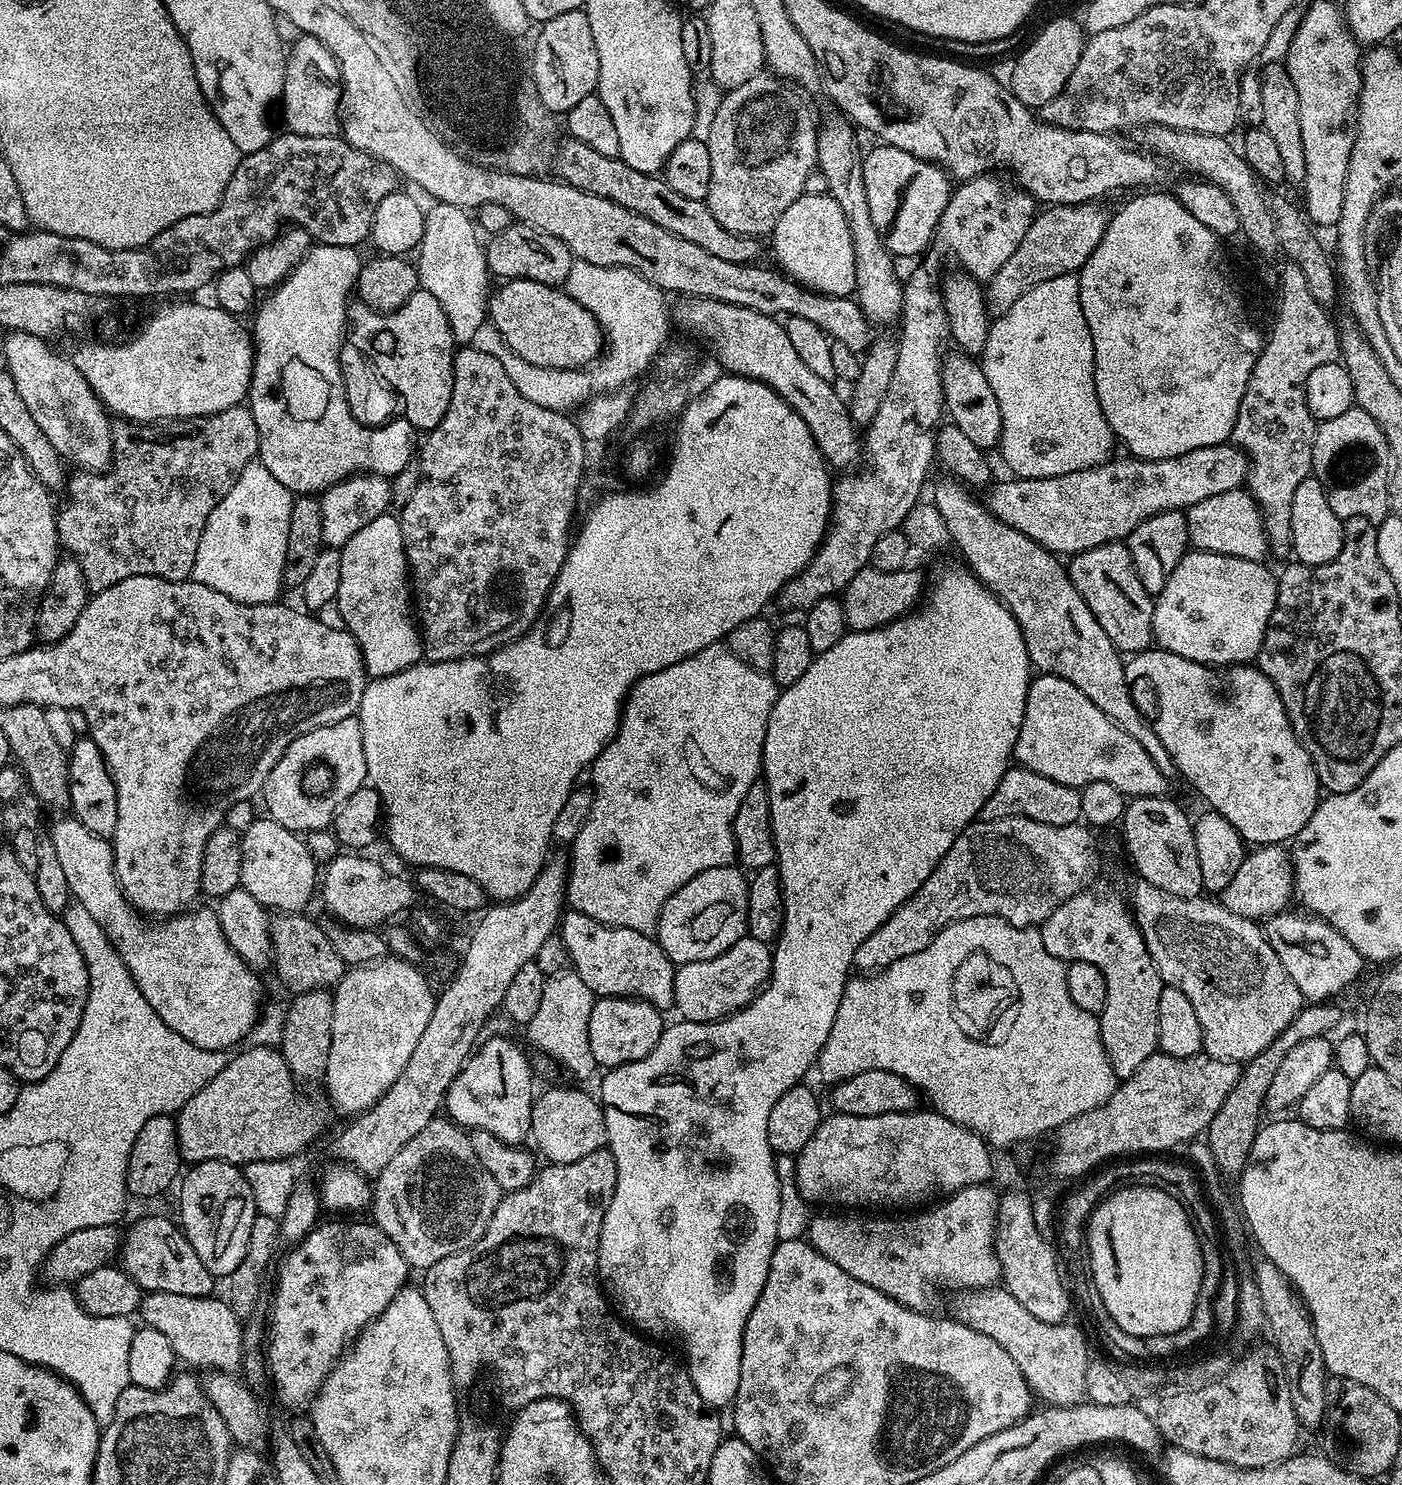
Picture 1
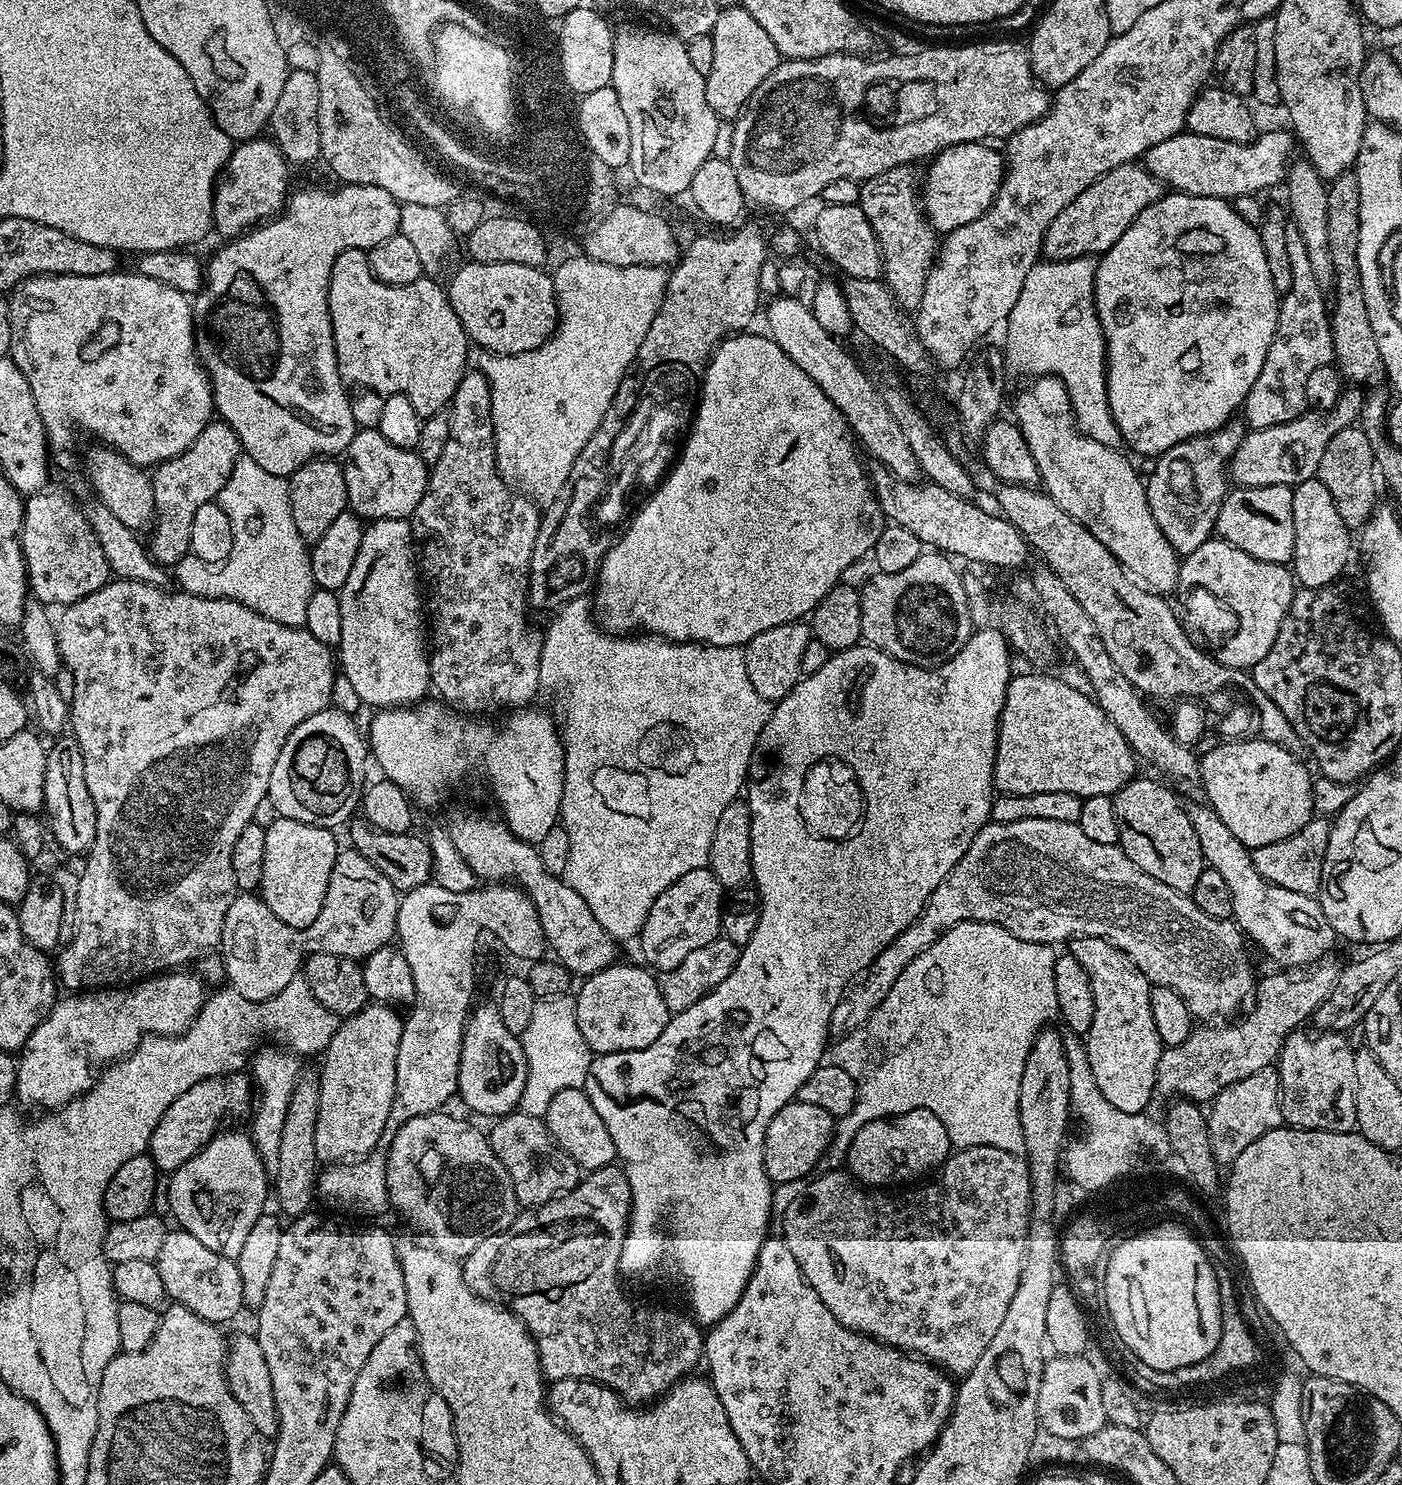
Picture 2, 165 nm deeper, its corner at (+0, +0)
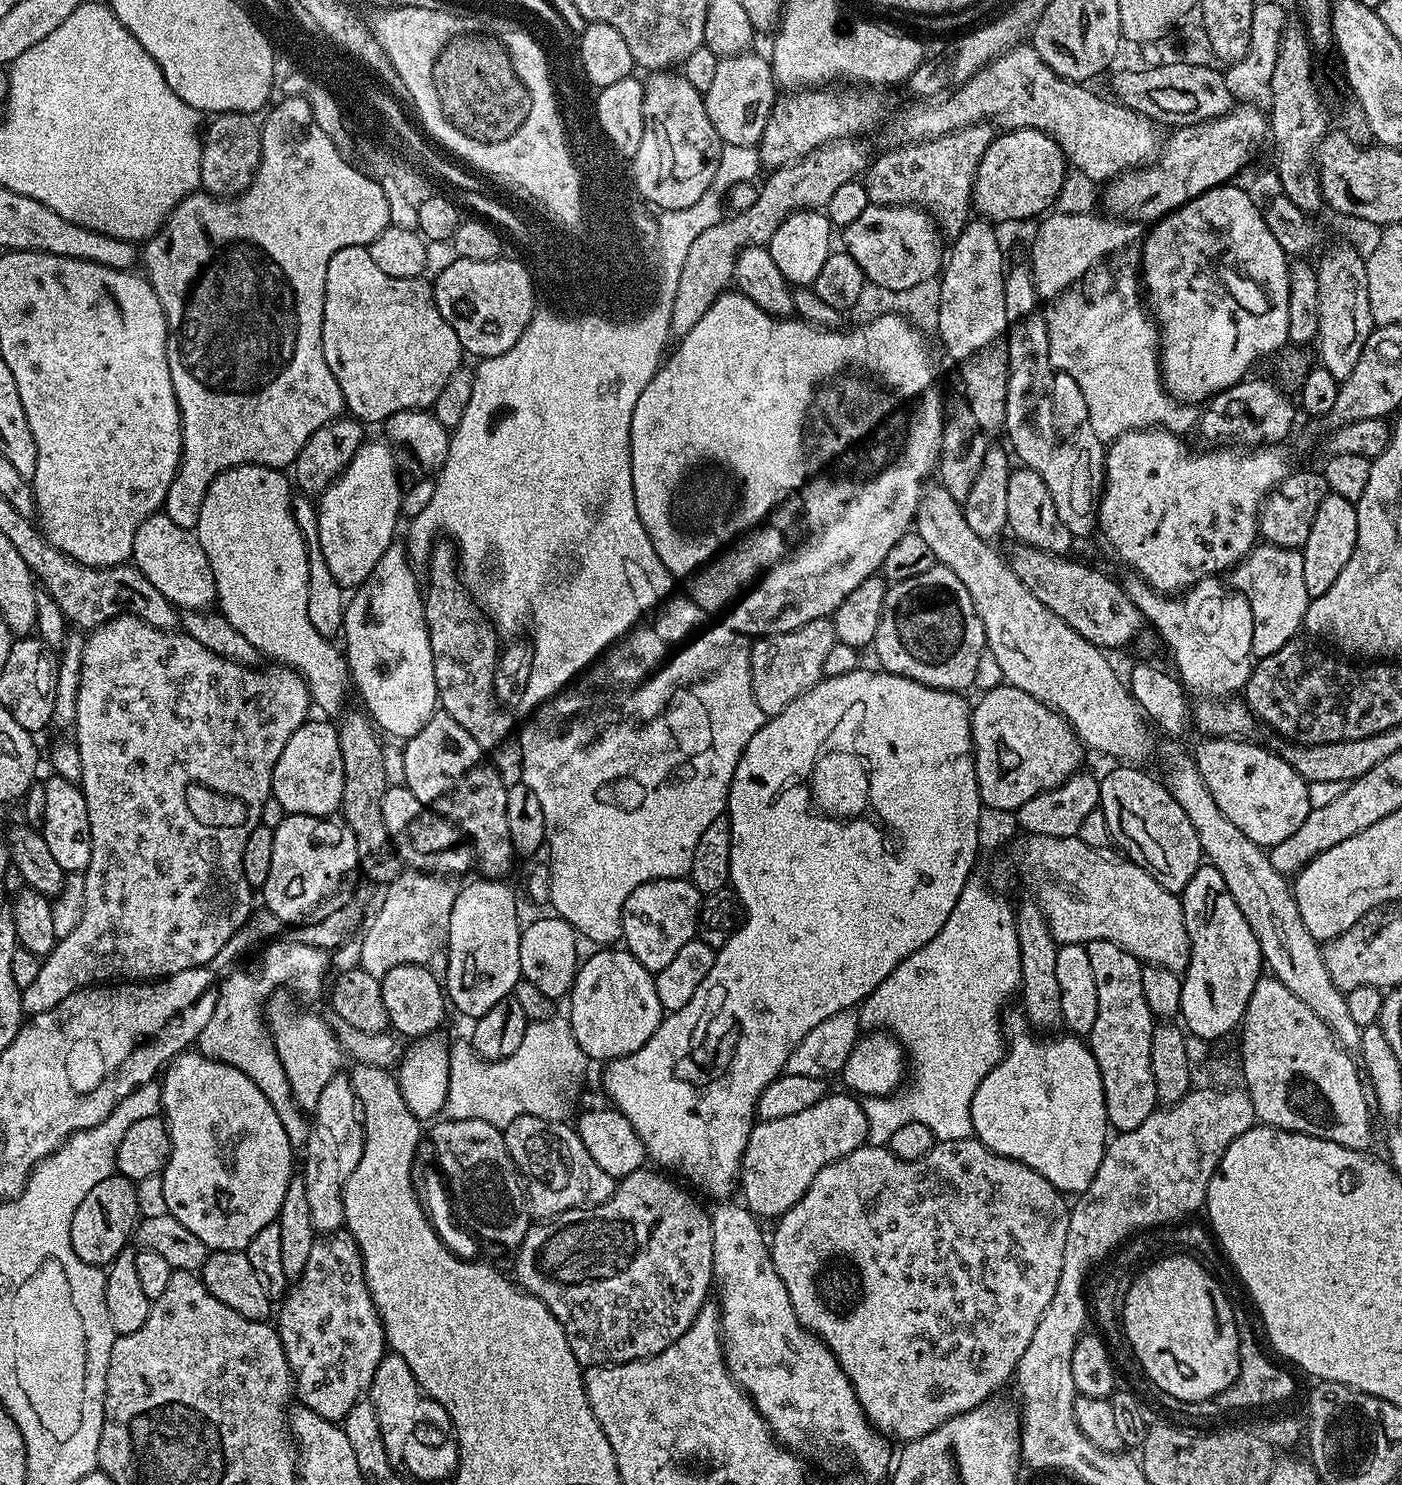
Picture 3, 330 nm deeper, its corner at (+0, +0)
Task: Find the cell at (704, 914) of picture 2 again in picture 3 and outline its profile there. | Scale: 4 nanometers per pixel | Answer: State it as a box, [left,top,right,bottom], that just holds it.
[622,879,702,974]

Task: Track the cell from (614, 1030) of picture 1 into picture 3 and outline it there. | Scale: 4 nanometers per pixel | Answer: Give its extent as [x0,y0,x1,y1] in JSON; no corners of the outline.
[566,946,666,1062]

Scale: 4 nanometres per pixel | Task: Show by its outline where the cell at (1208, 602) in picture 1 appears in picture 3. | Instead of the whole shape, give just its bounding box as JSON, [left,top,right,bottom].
[1231,542,1310,657]

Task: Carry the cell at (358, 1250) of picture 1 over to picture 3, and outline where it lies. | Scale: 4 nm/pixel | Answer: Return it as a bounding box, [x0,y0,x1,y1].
[278,1230,386,1422]

